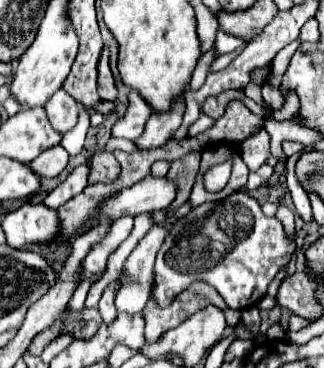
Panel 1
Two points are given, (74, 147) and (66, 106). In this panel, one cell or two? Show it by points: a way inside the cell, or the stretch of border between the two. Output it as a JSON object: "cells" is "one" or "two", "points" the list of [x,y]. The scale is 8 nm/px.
{"cells":"two","points":[[62,135],[72,130],[76,126],[80,111],[79,104]]}

